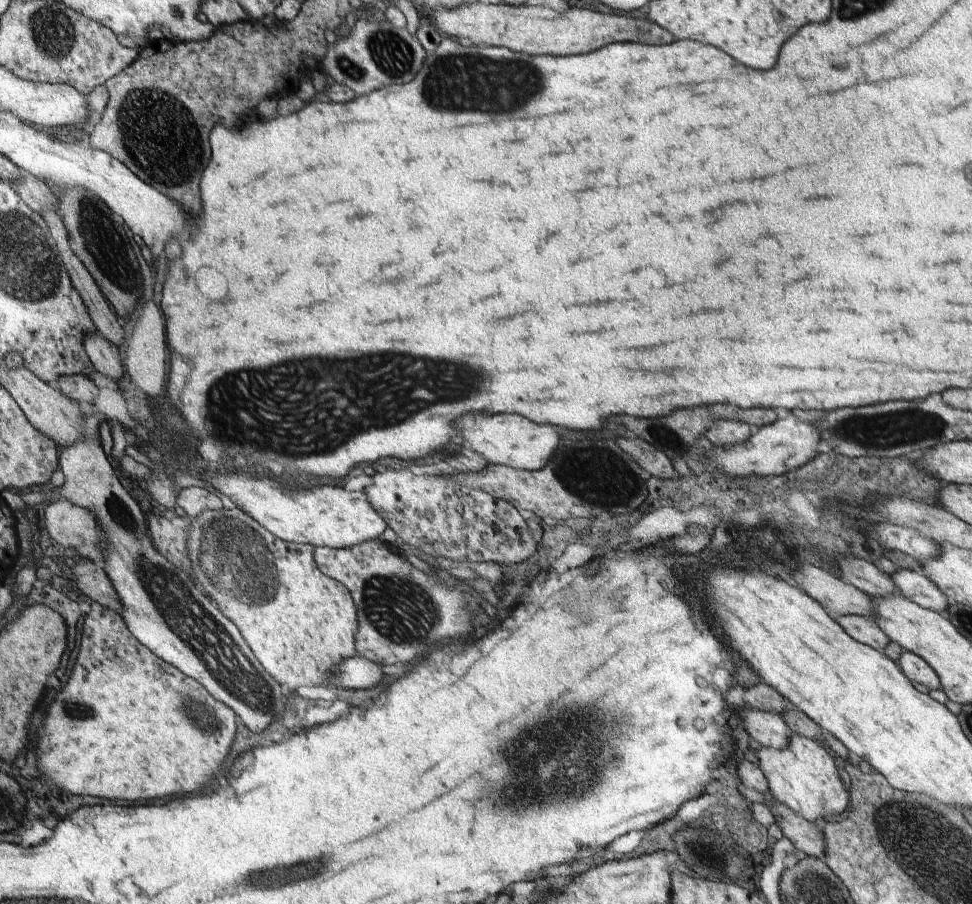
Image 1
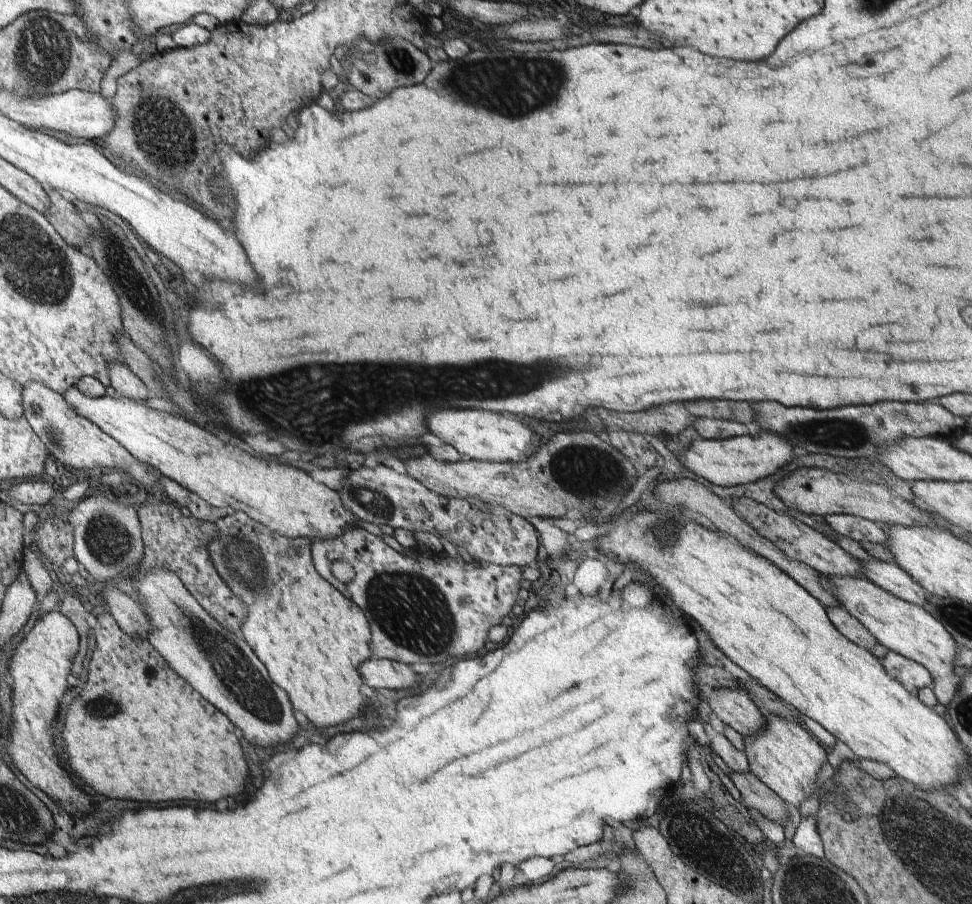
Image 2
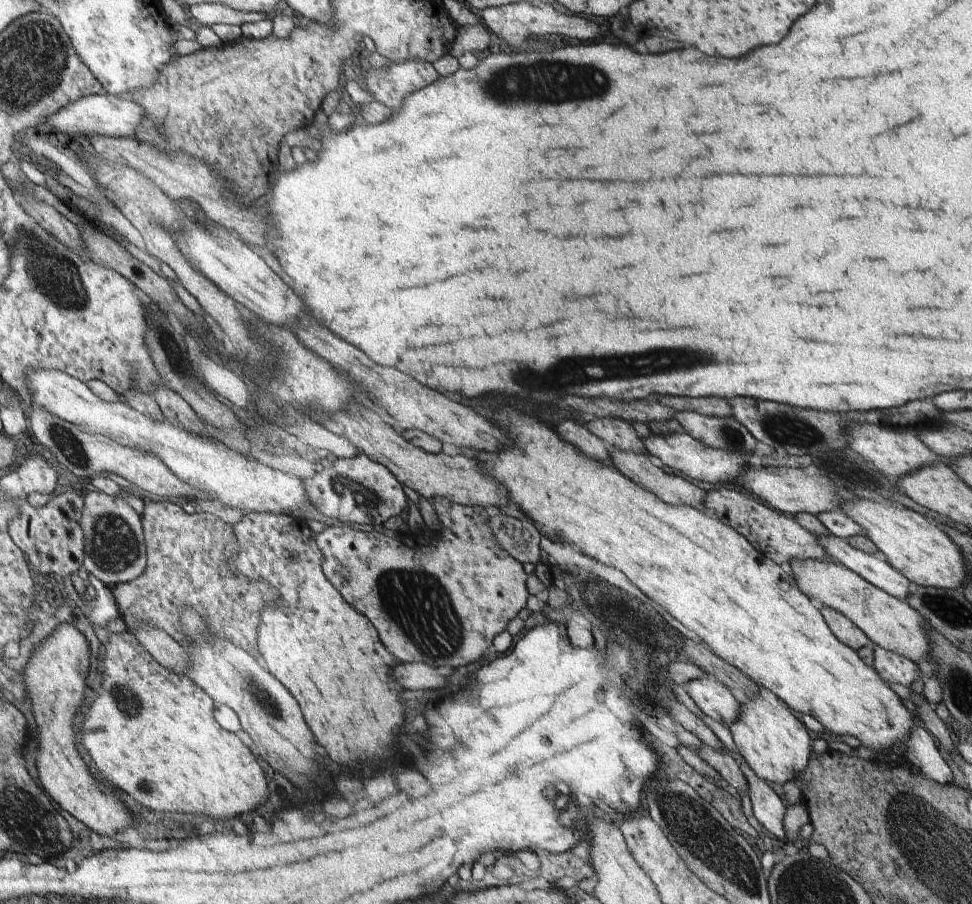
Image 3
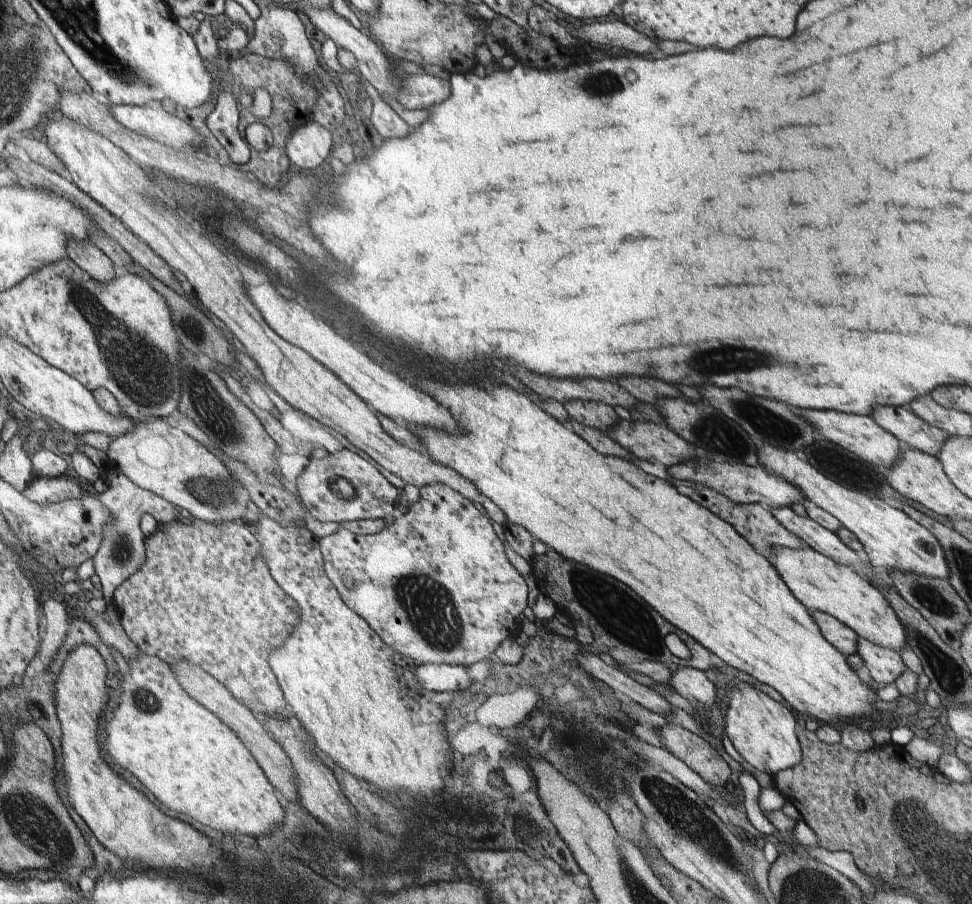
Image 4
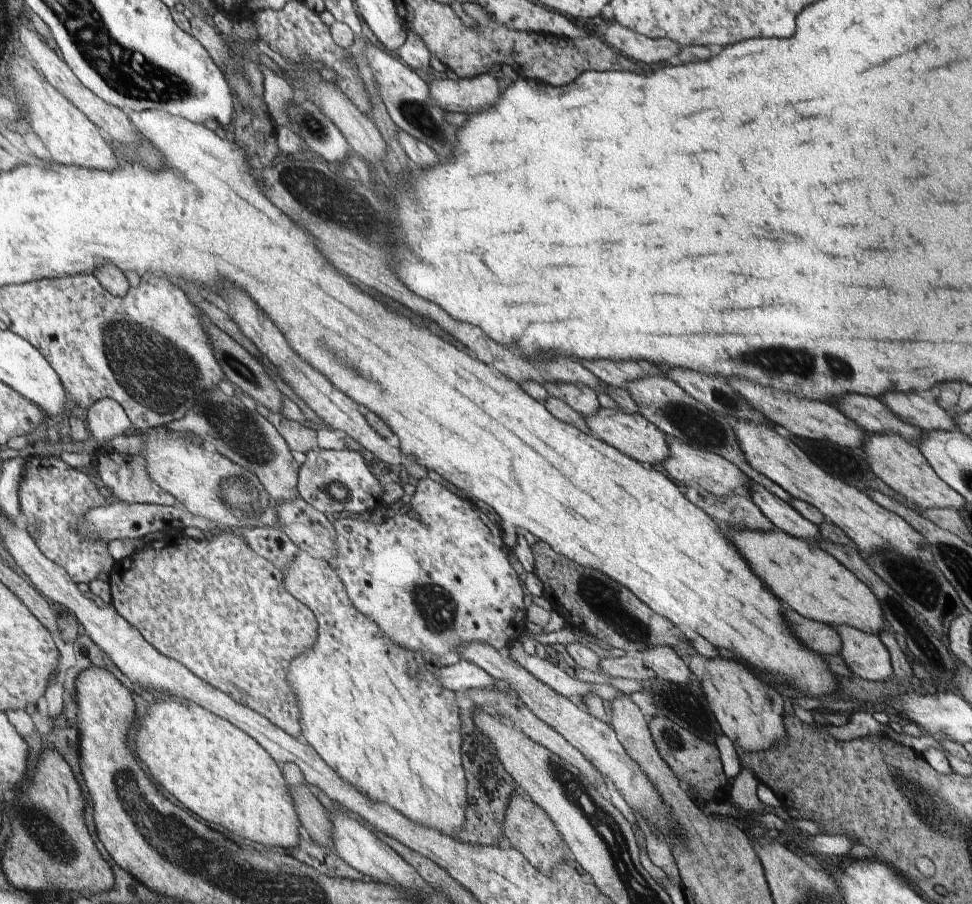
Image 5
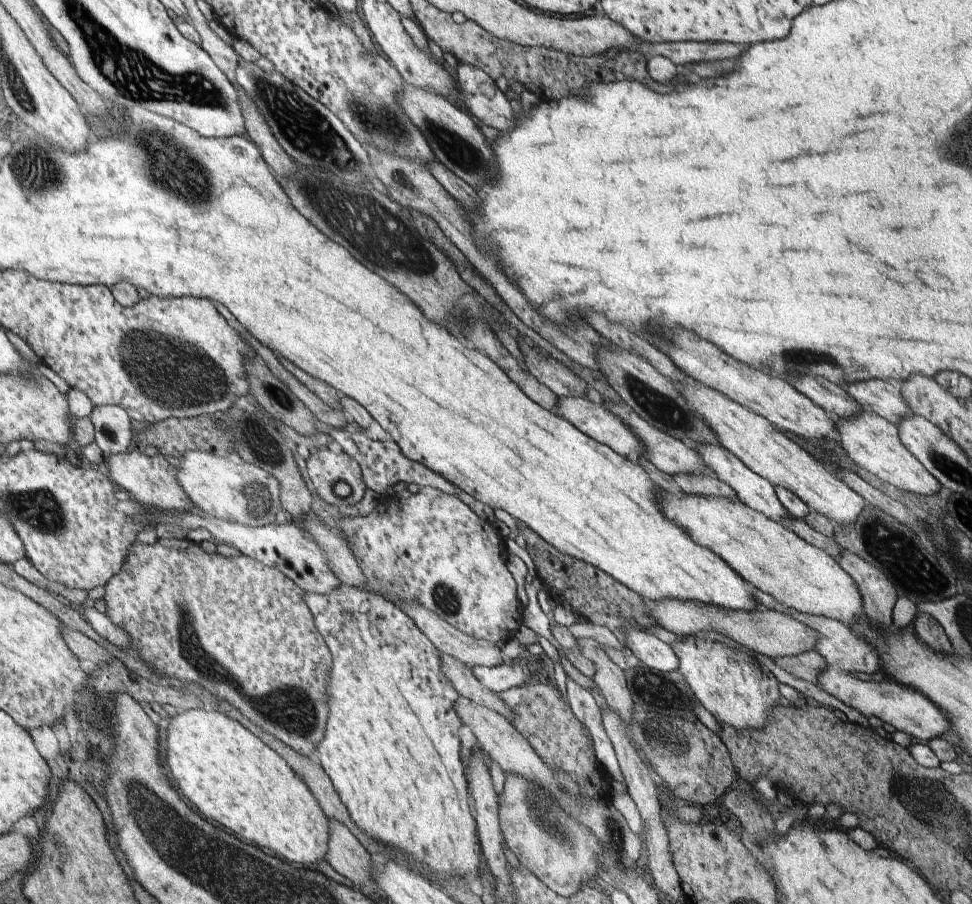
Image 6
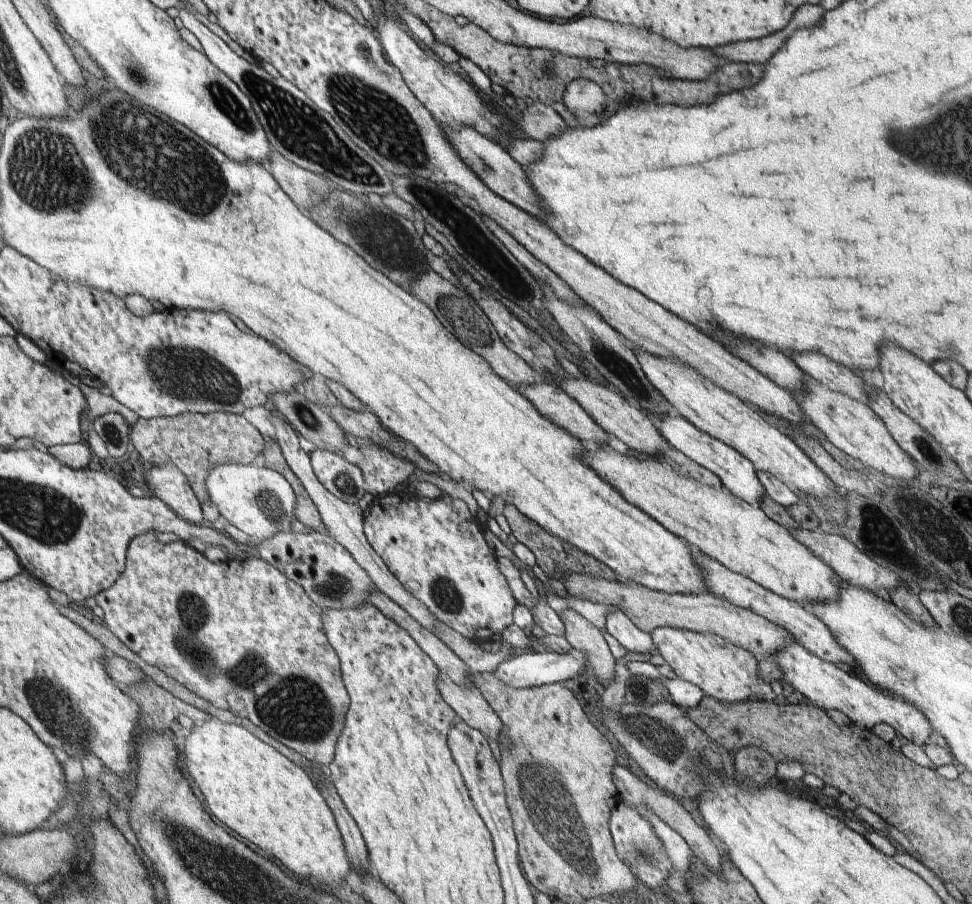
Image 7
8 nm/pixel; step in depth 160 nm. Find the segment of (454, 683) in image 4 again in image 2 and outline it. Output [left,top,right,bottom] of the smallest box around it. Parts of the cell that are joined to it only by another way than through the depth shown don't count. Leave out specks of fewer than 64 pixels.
[358,658,420,688]

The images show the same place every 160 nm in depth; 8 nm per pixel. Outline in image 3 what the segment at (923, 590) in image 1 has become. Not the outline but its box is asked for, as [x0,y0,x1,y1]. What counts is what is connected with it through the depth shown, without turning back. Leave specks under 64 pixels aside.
[817,533,911,600]

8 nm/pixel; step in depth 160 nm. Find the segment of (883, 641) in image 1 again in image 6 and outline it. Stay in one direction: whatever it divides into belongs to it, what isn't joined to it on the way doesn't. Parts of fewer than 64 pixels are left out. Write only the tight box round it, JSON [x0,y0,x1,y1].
[646,598,818,658]

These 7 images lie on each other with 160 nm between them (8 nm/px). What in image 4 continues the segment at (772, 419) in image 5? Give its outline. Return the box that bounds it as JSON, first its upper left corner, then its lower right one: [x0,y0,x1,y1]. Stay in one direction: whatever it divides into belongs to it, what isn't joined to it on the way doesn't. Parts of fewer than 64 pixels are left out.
[793,409,905,468]

